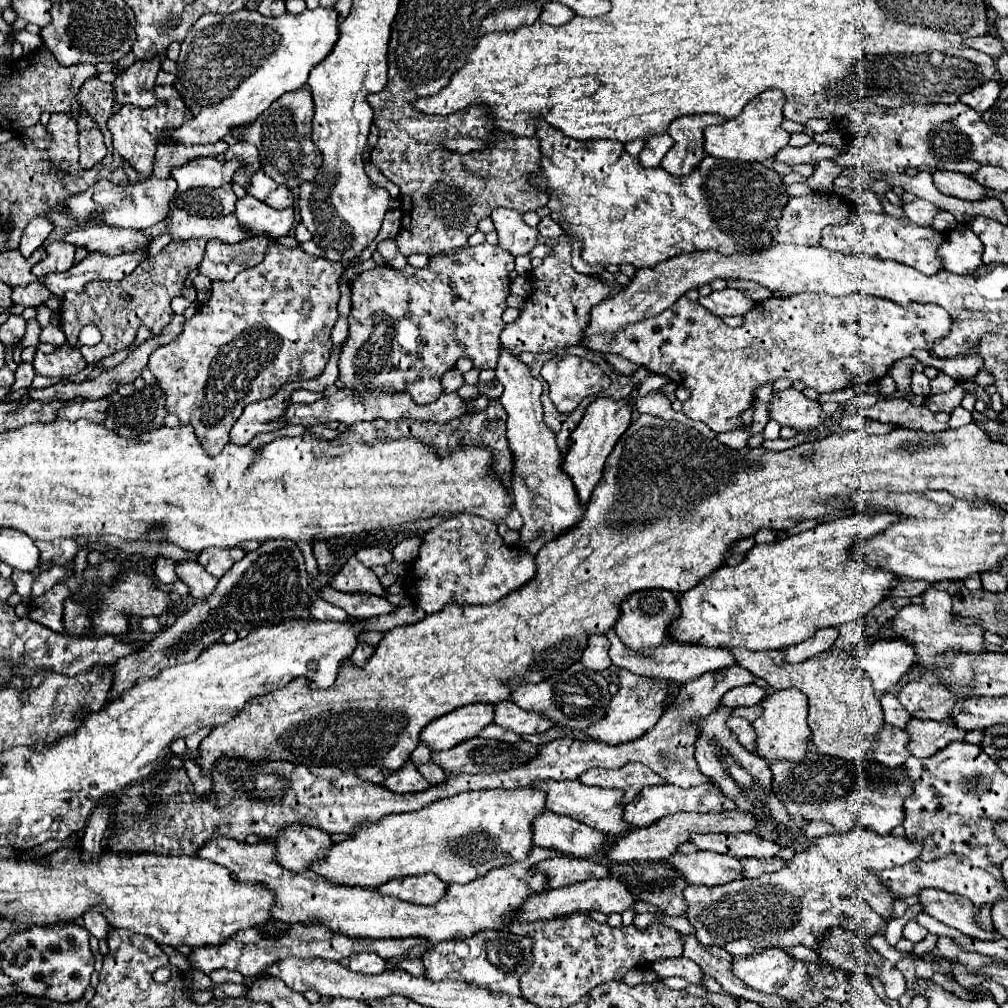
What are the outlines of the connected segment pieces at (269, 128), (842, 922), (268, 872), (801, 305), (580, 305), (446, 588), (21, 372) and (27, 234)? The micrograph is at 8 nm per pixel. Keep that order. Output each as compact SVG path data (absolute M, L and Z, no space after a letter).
M302 87L284 93L252 125L246 125L242 129L244 141L252 143L258 149L264 173L270 179L288 185L290 189L296 189L304 181L312 181L312 177L316 175L316 165L320 165L320 155L316 153L316 147L310 141L312 117L314 117L312 95L308 87Z
M852 829L848 833L838 835L824 835L816 837L812 845L806 847L806 851L794 855L788 865L774 873L764 873L756 879L740 879L732 881L730 885L718 885L718 887L704 887L704 885L688 885L684 889L684 899L688 903L686 919L696 929L696 939L702 945L718 945L726 949L734 957L748 957L752 953L758 953L764 947L782 947L790 949L796 945L816 947L818 939L828 931L830 927L844 927L854 933L860 933L860 937L872 937L874 933L884 933L886 921L858 895L856 889L852 889L852 879L860 879L860 871L872 871L880 873L884 869L892 869L896 865L904 865L914 861L920 855L920 845L912 845L904 839L896 839L892 835L876 835L868 833L868 829Z
M216 837L200 849L198 857L220 863L236 875L238 881L260 881L268 885L276 893L276 905L272 909L272 917L282 921L284 925L310 925L322 923L330 931L344 933L348 937L380 937L380 939L406 939L416 937L424 939L430 945L466 939L478 931L486 929L502 929L506 927L508 915L516 911L524 897L546 889L542 873L532 873L532 865L536 861L556 857L562 853L548 853L548 849L534 847L526 861L504 865L500 869L492 869L484 877L470 881L466 885L448 885L444 897L434 905L414 905L400 901L396 897L380 895L374 889L350 887L350 885L334 885L326 877L318 873L292 873L276 863L276 845L274 843L240 843L226 837Z
M800 293L784 299L770 297L744 315L742 327L728 327L700 303L682 297L652 319L628 325L612 337L584 337L584 343L600 353L622 355L690 389L692 395L684 403L684 415L706 423L718 434L740 427L738 415L754 403L754 393L764 383L786 377L802 381L818 393L876 383L894 361L912 355L914 349L930 351L932 343L944 337L950 325L948 313L938 305L912 305L906 309L864 293L850 293L848 297Z
M560 241L556 247L552 247L550 255L542 259L542 265L532 269L532 287L534 289L530 297L526 297L520 317L506 325L500 335L500 343L512 349L516 355L524 351L550 353L554 349L578 345L584 337L584 325L588 323L590 309L602 303L610 293L610 287L600 277L574 271L570 265L568 241Z
M458 513L424 533L418 559L408 569L404 587L416 605L428 615L438 613L448 603L490 605L512 593L534 577L534 555L504 545L496 533L496 523L472 513Z
M20 363L18 369L16 369L16 381L14 381L14 385L10 387L10 391L28 389L30 383L32 383L32 379L34 379L34 375L36 375L36 371L34 371L34 367L32 367L30 363Z
M44 215L32 219L28 223L28 227L22 231L22 239L20 239L20 247L18 247L20 253L24 257L30 257L32 251L36 251L44 243L44 239L50 235L50 231L52 231L52 225L50 225L50 221L44 221Z

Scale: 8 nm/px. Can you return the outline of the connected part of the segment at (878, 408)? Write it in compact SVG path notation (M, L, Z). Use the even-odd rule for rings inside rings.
M902 397L882 399L872 409L864 409L860 413L868 419L874 419L886 425L894 425L894 427L904 427L904 429L922 429L928 433L950 429L948 423L938 423L934 419L934 413L926 405L916 407Z

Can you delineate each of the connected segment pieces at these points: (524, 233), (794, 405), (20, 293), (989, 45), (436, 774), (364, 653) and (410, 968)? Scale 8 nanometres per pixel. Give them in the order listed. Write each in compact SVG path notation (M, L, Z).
M498 207L490 217L496 225L500 247L508 249L512 255L526 255L536 245L538 229L528 227L522 219L522 213Z
M790 387L782 393L774 393L770 403L770 417L782 427L792 427L800 433L808 433L810 429L824 423L826 413L818 401L810 401L800 391Z
M34 281L26 287L14 287L12 301L18 305L24 305L24 307L40 307L40 305L44 305L46 299L50 299L50 295L52 293L40 281Z
M982 35L982 37L976 37L976 39L968 39L964 43L968 47L972 47L972 49L978 49L978 51L990 55L992 59L998 59L1004 53L1002 41L998 37L994 37L994 35Z
M432 761L424 763L424 765L416 765L416 769L418 769L418 773L422 777L426 777L426 781L430 781L430 785L438 785L446 777L446 773L436 763L432 763Z
M362 643L362 645L358 645L358 647L354 649L354 653L352 653L350 661L352 661L352 663L356 663L356 665L364 665L364 661L372 655L372 651L374 651L374 647L372 647L372 645Z
M406 959L398 967L404 969L404 971L408 971L408 973L412 973L412 975L416 975L416 977L424 977L424 973L426 973L426 969L424 969L424 965L422 965L420 959L414 959L414 961Z

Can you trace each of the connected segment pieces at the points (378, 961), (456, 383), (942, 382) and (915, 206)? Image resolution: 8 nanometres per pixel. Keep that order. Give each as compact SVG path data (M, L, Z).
M354 953L350 957L350 965L348 967L352 971L356 971L356 973L376 975L376 973L382 973L386 969L386 961L378 953Z
M452 367L452 369L450 369L448 373L444 373L444 377L442 377L442 391L444 391L444 393L454 393L462 383L464 383L462 373L460 373L456 367Z
M938 373L936 379L932 379L930 387L932 387L932 395L938 395L938 393L948 393L952 387L956 385L956 381L944 373Z
M916 199L916 201L912 201L912 203L904 203L902 209L904 209L906 217L908 217L912 223L920 225L920 227L930 227L932 221L934 221L934 215L940 211L938 205L926 201L926 199Z

